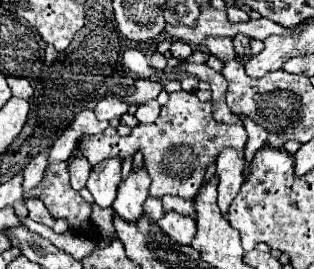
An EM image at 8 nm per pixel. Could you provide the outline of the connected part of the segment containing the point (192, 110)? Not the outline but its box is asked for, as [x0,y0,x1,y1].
[79,92,247,198]

